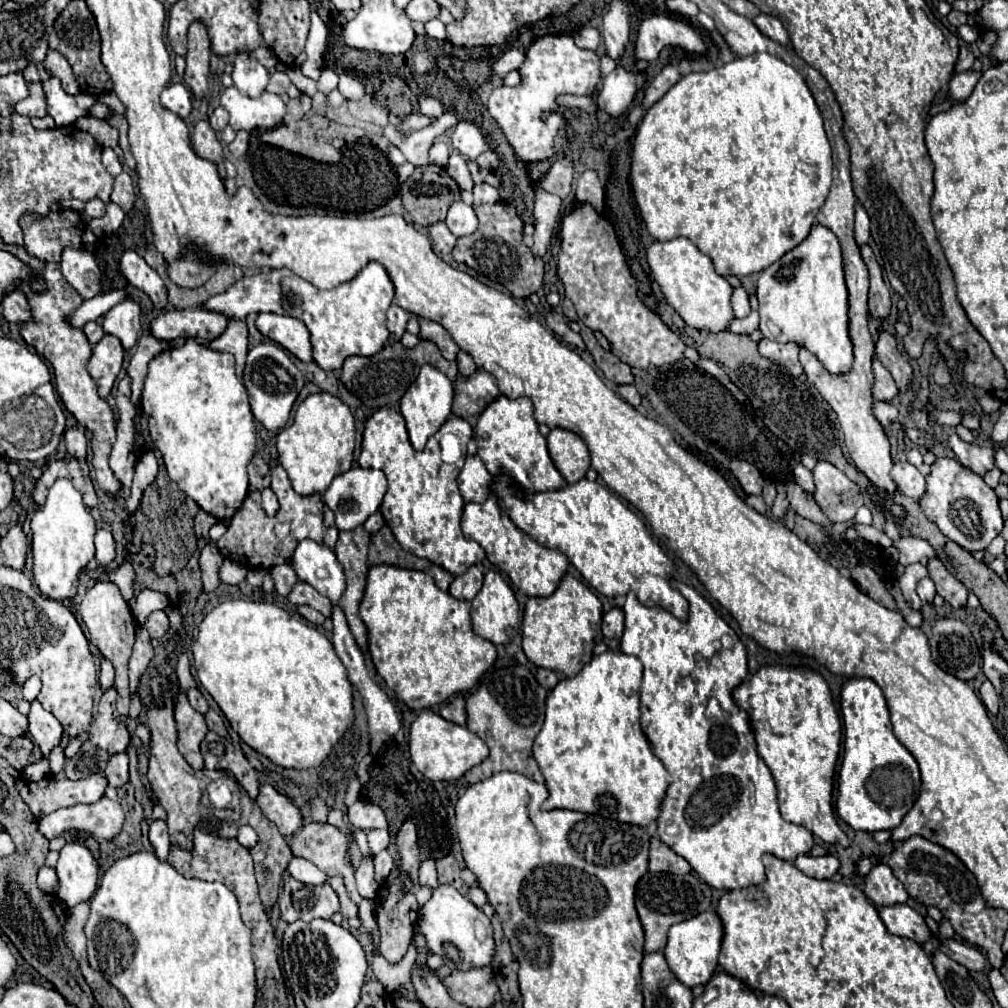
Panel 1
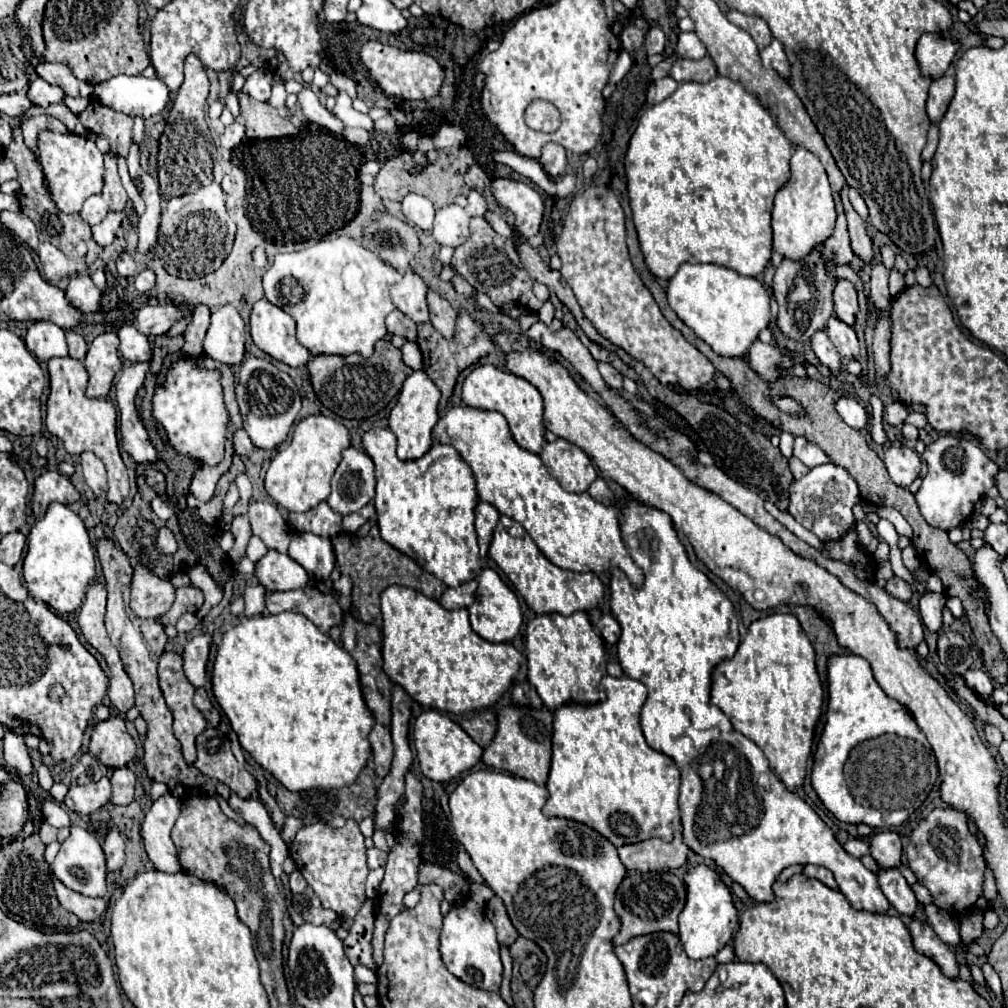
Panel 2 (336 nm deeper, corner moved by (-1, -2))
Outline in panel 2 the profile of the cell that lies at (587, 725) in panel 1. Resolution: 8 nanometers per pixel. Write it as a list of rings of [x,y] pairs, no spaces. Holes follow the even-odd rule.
[[[602,677],[606,701],[600,703],[566,703],[554,711],[552,735],[552,767],[546,789],[550,793],[544,815],[566,817],[602,833],[616,847],[640,843],[650,837],[673,839],[674,829],[680,827],[678,787],[680,771],[670,757],[650,749],[640,729],[640,709],[646,701],[646,687],[630,677]]]

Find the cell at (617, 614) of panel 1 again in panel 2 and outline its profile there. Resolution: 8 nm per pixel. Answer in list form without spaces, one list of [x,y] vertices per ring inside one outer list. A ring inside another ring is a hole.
[[[612,615],[600,619],[600,635],[606,643],[616,643],[620,639],[620,623]]]

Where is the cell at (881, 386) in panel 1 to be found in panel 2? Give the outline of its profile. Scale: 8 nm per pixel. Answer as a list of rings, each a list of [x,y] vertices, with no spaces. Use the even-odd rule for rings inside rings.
[[[832,315],[828,319],[826,333],[844,359],[860,359],[860,343],[852,327],[848,327],[846,323],[840,323],[840,319]]]

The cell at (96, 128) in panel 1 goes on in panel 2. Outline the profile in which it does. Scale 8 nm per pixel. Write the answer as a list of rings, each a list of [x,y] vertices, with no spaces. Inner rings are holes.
[[[90,103],[80,115],[82,125],[92,133],[102,133],[110,141],[110,151],[114,155],[128,155],[132,143],[132,117],[112,111],[102,103]]]

